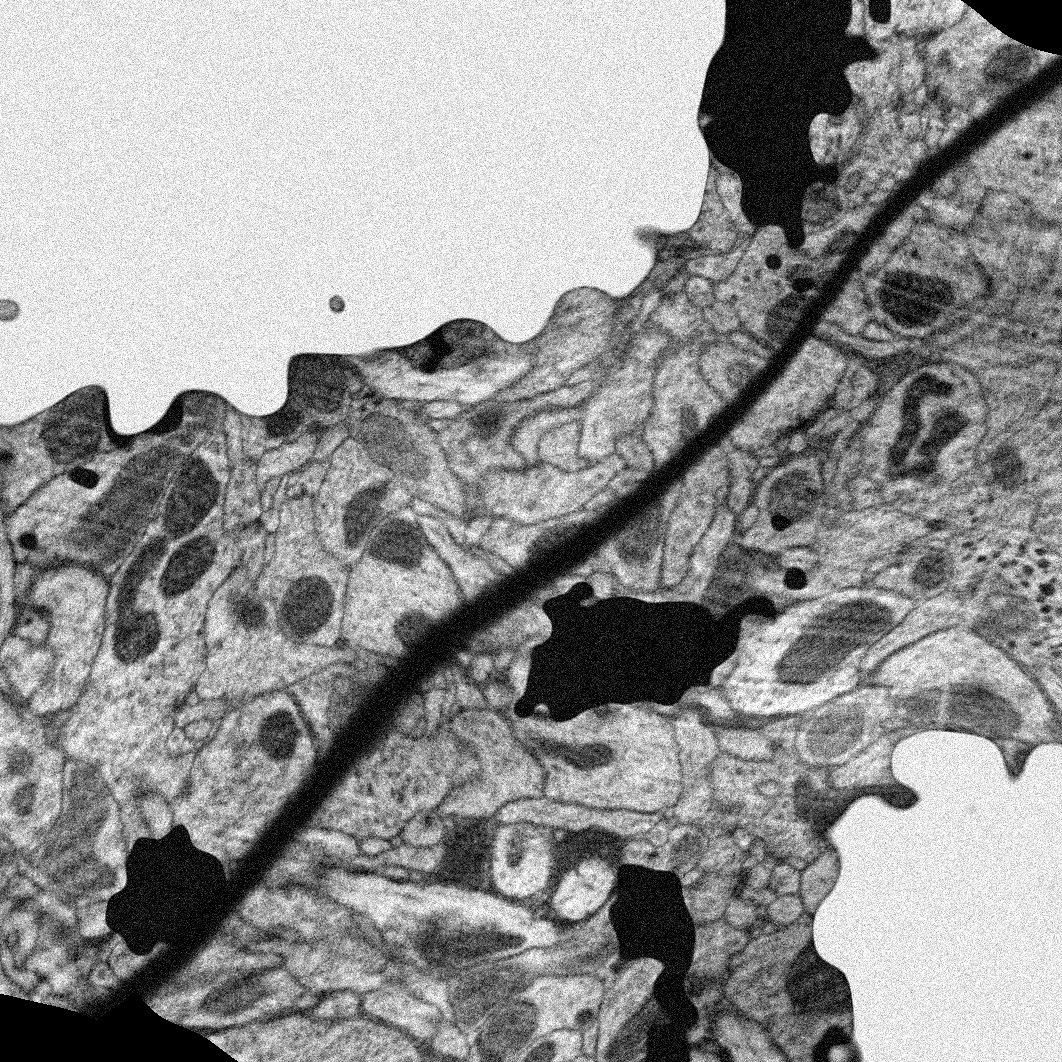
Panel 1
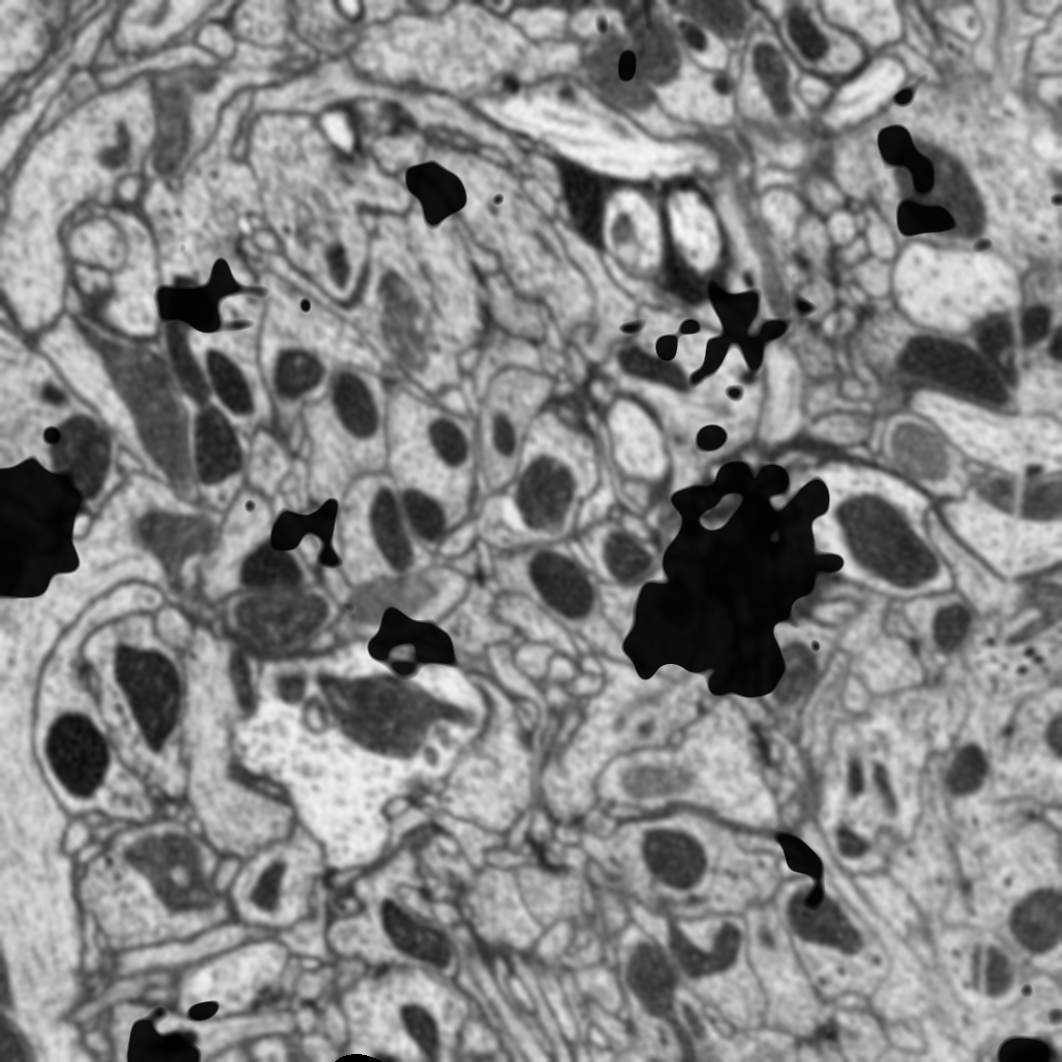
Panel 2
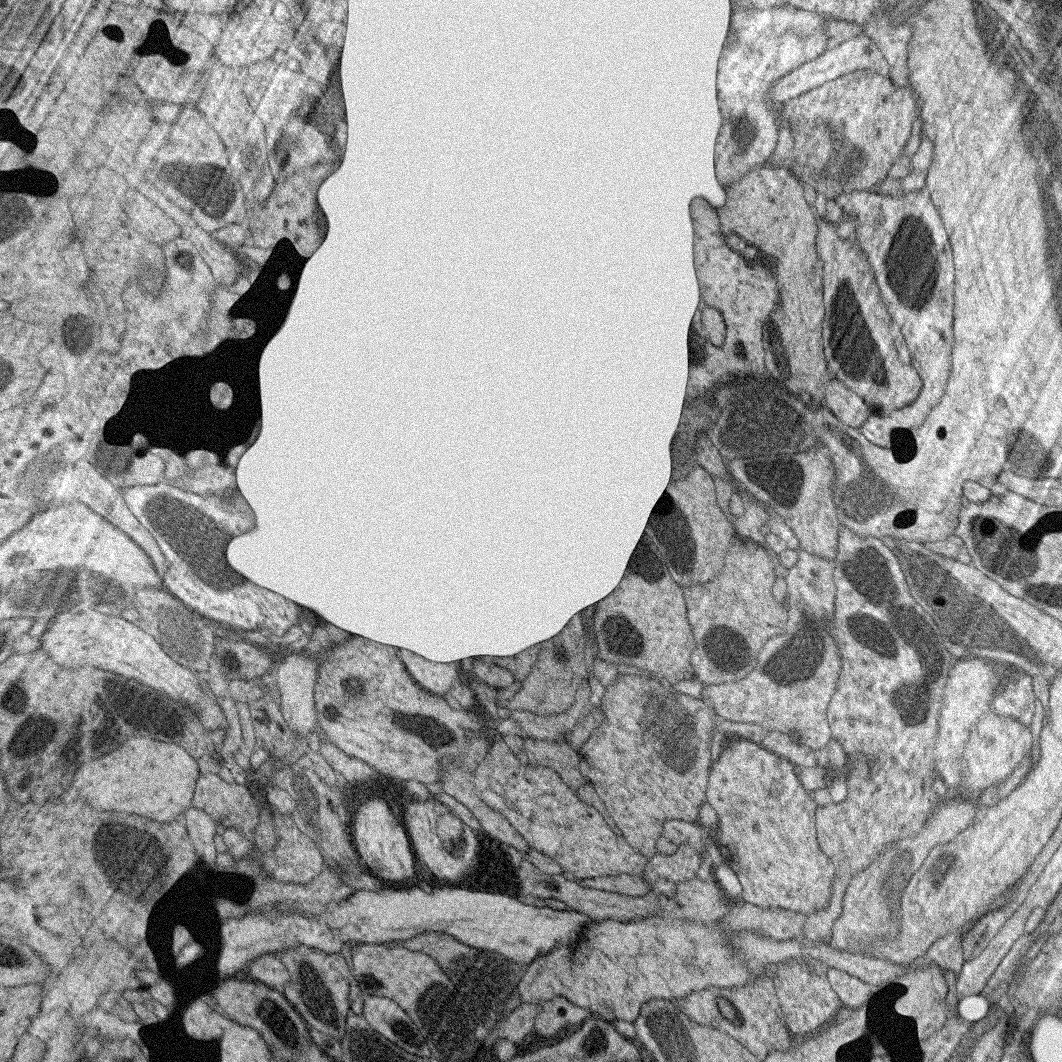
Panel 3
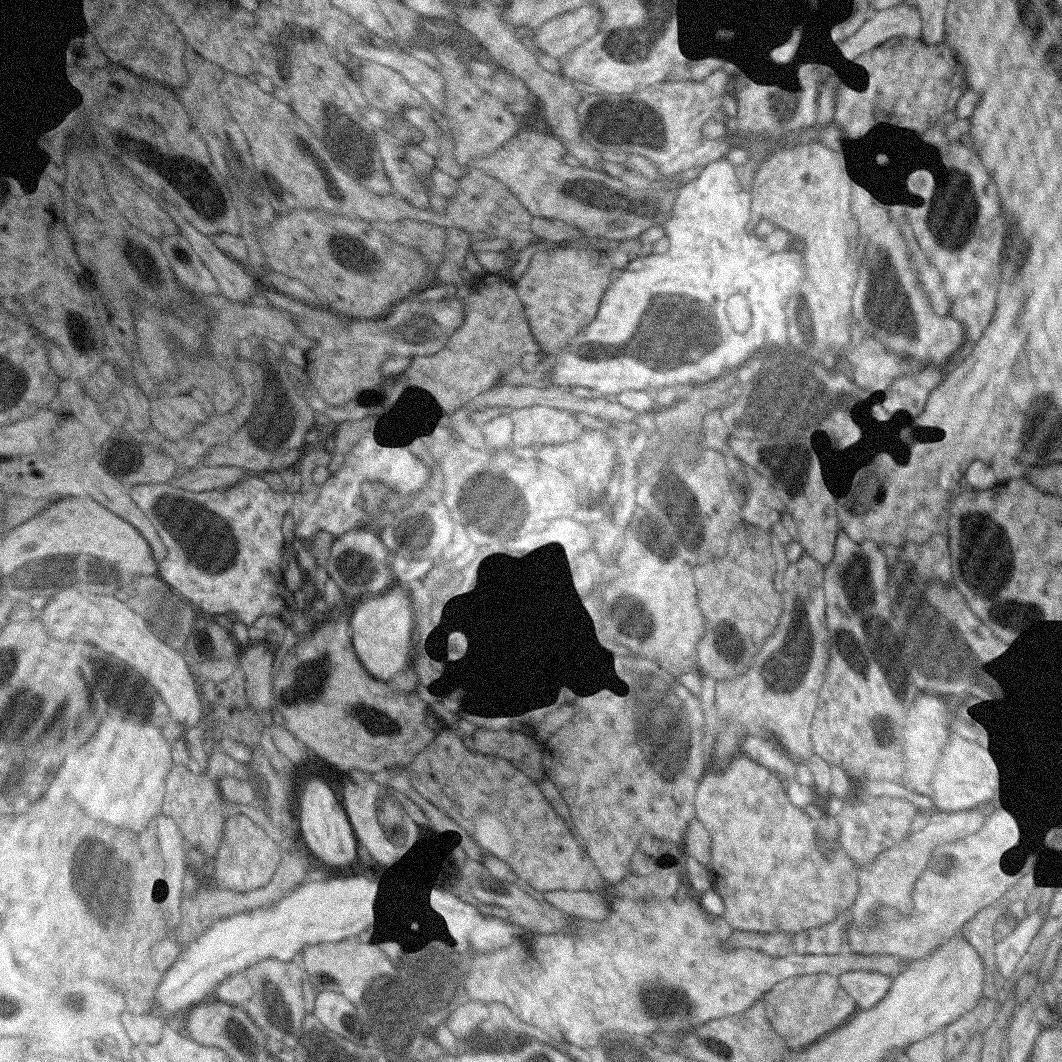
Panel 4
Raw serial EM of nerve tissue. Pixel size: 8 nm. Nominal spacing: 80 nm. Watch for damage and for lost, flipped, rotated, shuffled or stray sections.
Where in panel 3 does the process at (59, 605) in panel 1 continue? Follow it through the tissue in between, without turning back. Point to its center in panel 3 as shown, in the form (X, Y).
(971, 685)

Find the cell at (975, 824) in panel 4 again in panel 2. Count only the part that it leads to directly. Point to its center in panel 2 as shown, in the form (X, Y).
(187, 105)

